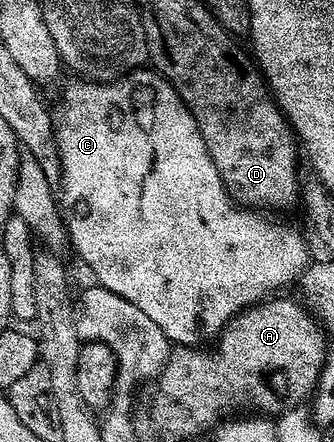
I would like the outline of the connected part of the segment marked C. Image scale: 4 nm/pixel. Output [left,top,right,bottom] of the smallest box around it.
[54,69,310,347]

